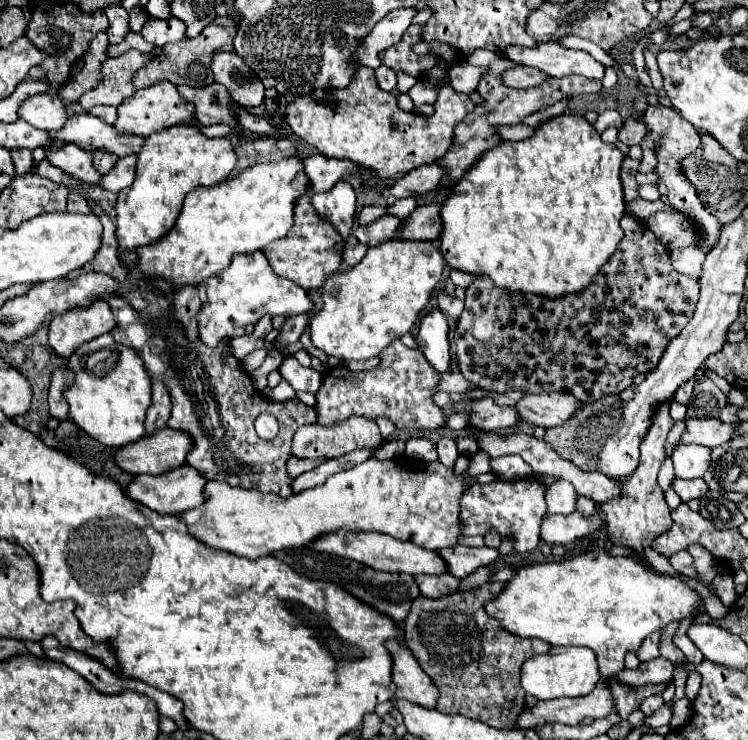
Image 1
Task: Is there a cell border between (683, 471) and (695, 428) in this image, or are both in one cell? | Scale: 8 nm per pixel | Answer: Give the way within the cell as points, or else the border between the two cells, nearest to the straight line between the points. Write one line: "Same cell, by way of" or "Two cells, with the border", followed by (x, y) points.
Two cells, with the border (681, 444), (697, 444), (697, 446), (709, 447), (711, 450)

